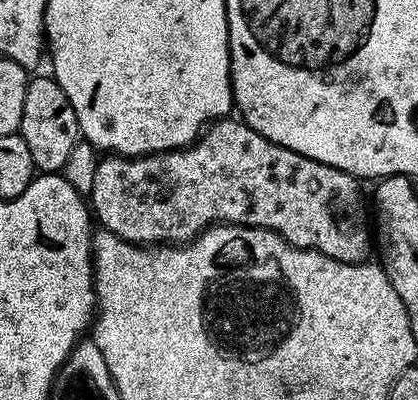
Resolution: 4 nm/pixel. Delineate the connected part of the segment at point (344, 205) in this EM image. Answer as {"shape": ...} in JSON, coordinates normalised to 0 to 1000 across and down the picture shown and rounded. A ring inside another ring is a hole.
{"shape":[[[533,295],[529,300],[514,300],[486,328],[483,338],[464,353],[462,360],[452,360],[445,370],[414,370],[409,380],[368,380],[361,390],[275,390],[270,385],[254,385],[242,393],[230,415],[230,445],[220,445],[220,475],[211,485],[211,508],[220,523],[222,538],[230,543],[232,558],[234,550],[246,563],[242,565],[251,578],[266,580],[268,588],[287,593],[292,600],[304,600],[311,610],[325,610],[333,615],[414,615],[421,610],[443,610],[464,598],[467,590],[474,590],[481,580],[493,578],[495,570],[517,563],[517,560],[581,560],[584,565],[603,565],[605,570],[639,570],[653,580],[663,580],[677,600],[684,600],[703,620],[734,620],[749,630],[763,630],[775,635],[785,645],[794,645],[804,655],[816,660],[864,660],[878,648],[876,640],[885,630],[885,610],[890,620],[890,580],[876,573],[876,520],[880,530],[880,510],[866,503],[866,480],[856,473],[859,453],[844,440],[835,440],[823,425],[813,425],[804,415],[785,415],[775,405],[756,405],[746,395],[737,395],[727,385],[708,385],[708,375],[689,375],[679,365],[670,365],[660,355],[651,355],[641,345],[632,345],[632,335],[622,335],[608,320],[598,320],[589,313],[586,300],[577,295]]]}

